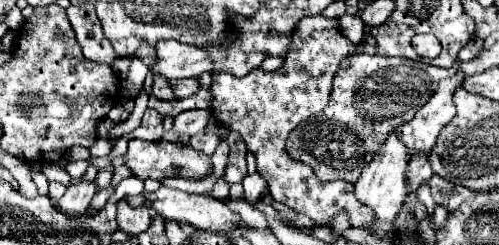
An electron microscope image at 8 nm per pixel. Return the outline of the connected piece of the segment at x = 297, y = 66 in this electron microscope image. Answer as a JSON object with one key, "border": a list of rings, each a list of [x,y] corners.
{"border":[[[323,16],[303,18],[295,28],[291,36],[291,50],[279,70],[266,72],[259,67],[243,78],[235,78],[231,74],[213,76],[213,118],[221,126],[237,130],[247,148],[255,152],[257,172],[269,182],[269,194],[275,202],[307,214],[311,220],[315,220],[315,224],[325,224],[329,220],[329,210],[343,208],[349,212],[351,226],[373,228],[373,212],[359,204],[351,182],[319,182],[307,164],[297,162],[285,152],[285,138],[289,132],[301,120],[307,120],[327,106],[333,78],[341,60],[349,54],[361,52],[361,46],[355,46],[341,36],[337,20],[327,20]]]}

